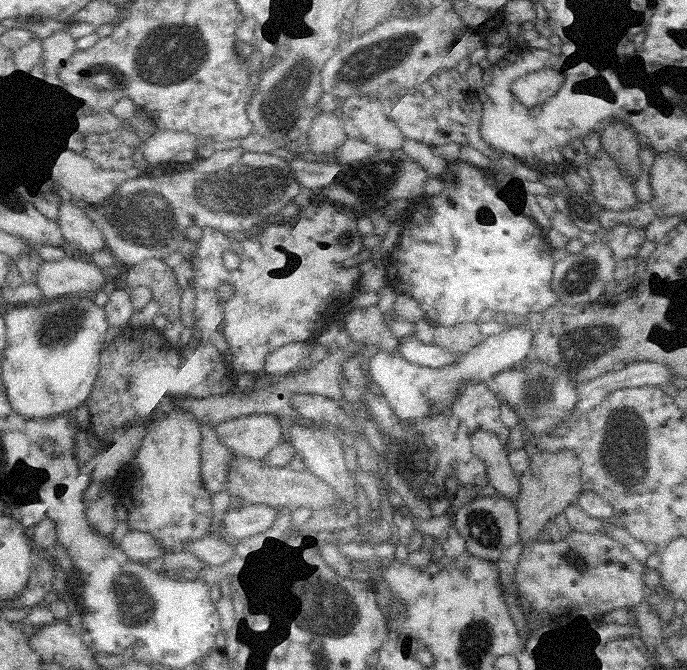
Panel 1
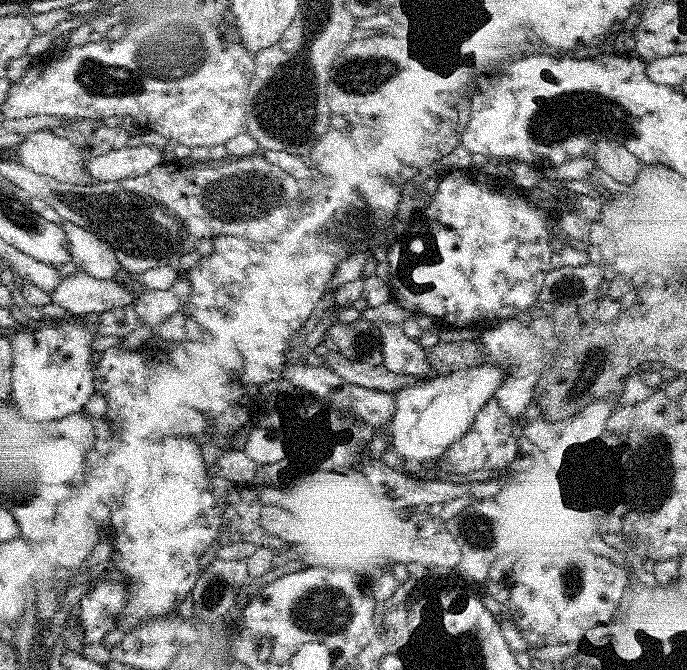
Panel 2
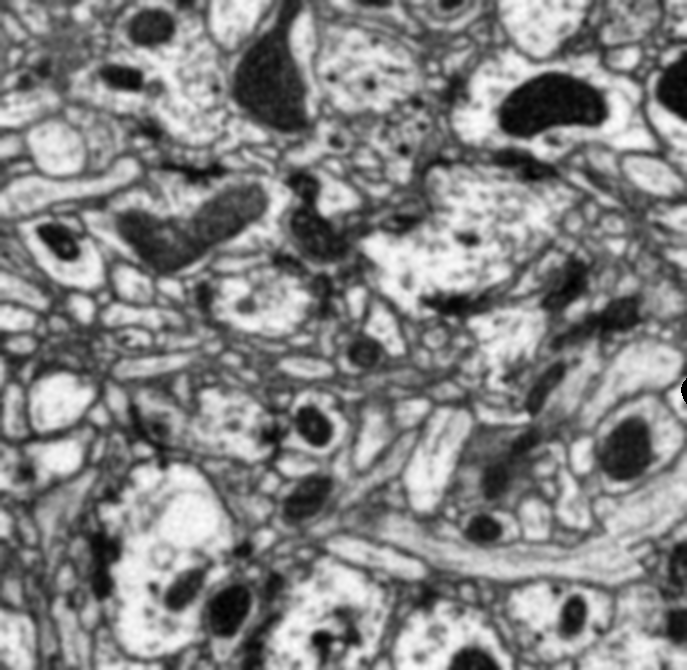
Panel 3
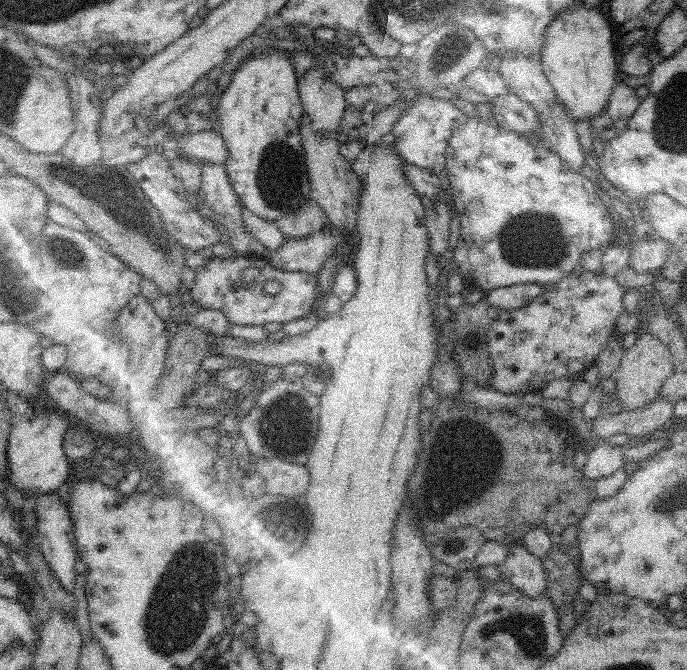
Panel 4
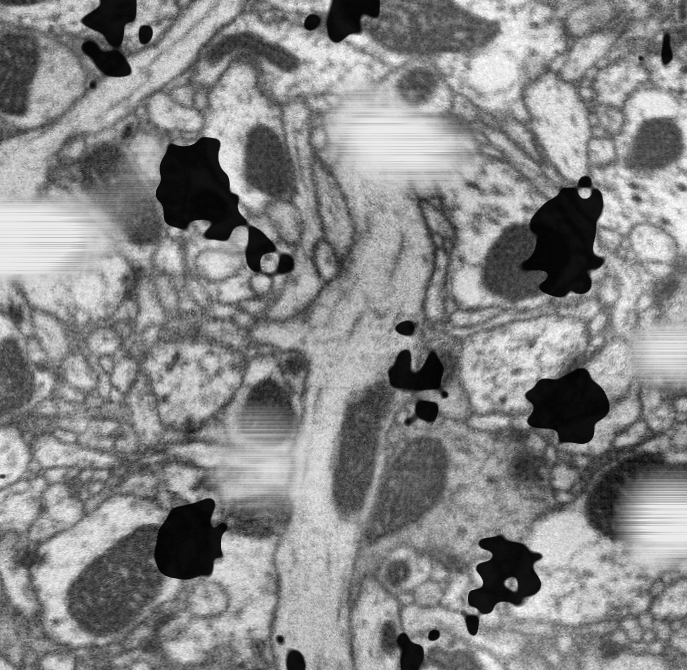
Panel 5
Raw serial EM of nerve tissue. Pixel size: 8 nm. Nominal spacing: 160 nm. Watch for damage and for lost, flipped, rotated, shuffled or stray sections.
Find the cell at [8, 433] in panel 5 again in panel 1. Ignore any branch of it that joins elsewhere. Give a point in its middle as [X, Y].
[52, 360]

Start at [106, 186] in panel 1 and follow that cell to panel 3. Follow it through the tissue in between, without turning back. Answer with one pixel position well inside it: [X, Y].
[56, 148]

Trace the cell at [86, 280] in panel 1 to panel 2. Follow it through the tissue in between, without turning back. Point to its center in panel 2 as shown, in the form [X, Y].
[81, 295]

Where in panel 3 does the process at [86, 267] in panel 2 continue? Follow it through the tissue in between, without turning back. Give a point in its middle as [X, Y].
[132, 285]

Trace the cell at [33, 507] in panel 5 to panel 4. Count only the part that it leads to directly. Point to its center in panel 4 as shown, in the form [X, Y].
[17, 530]

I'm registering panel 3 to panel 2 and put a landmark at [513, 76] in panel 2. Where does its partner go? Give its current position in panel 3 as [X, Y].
[484, 67]

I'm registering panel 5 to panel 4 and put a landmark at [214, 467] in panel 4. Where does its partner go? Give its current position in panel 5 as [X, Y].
[198, 456]

